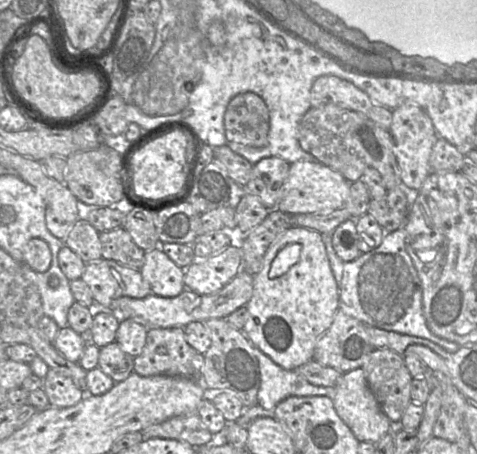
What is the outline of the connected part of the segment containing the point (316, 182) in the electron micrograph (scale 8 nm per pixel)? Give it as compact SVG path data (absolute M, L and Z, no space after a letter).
M297 161L290 164L276 209L290 216L331 212L345 206L349 193L350 183L339 172L320 162Z

